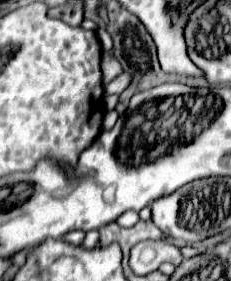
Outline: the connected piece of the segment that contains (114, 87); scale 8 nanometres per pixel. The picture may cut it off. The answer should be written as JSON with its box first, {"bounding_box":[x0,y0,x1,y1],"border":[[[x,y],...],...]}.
{"bounding_box":[105,72,131,94],"border":[[[123,72],[115,80],[105,84],[105,94],[121,94],[129,84],[131,84],[131,76],[127,72]]]}

